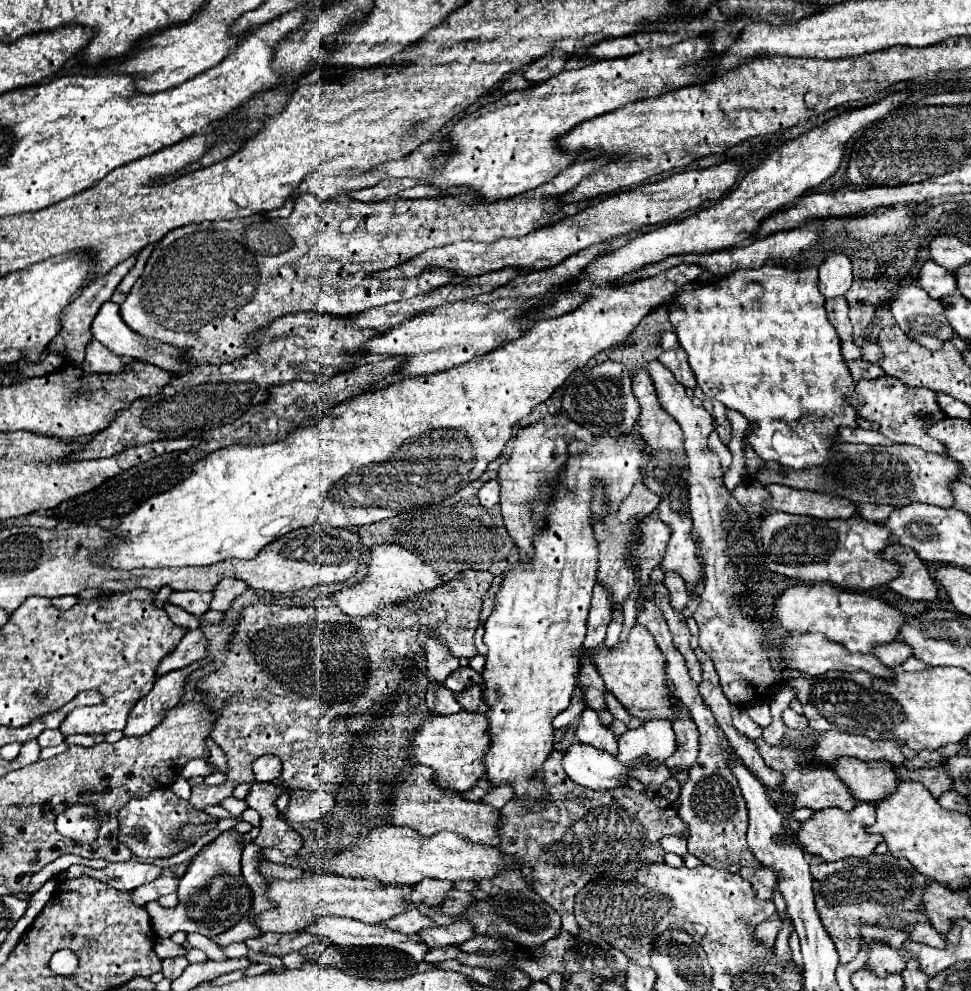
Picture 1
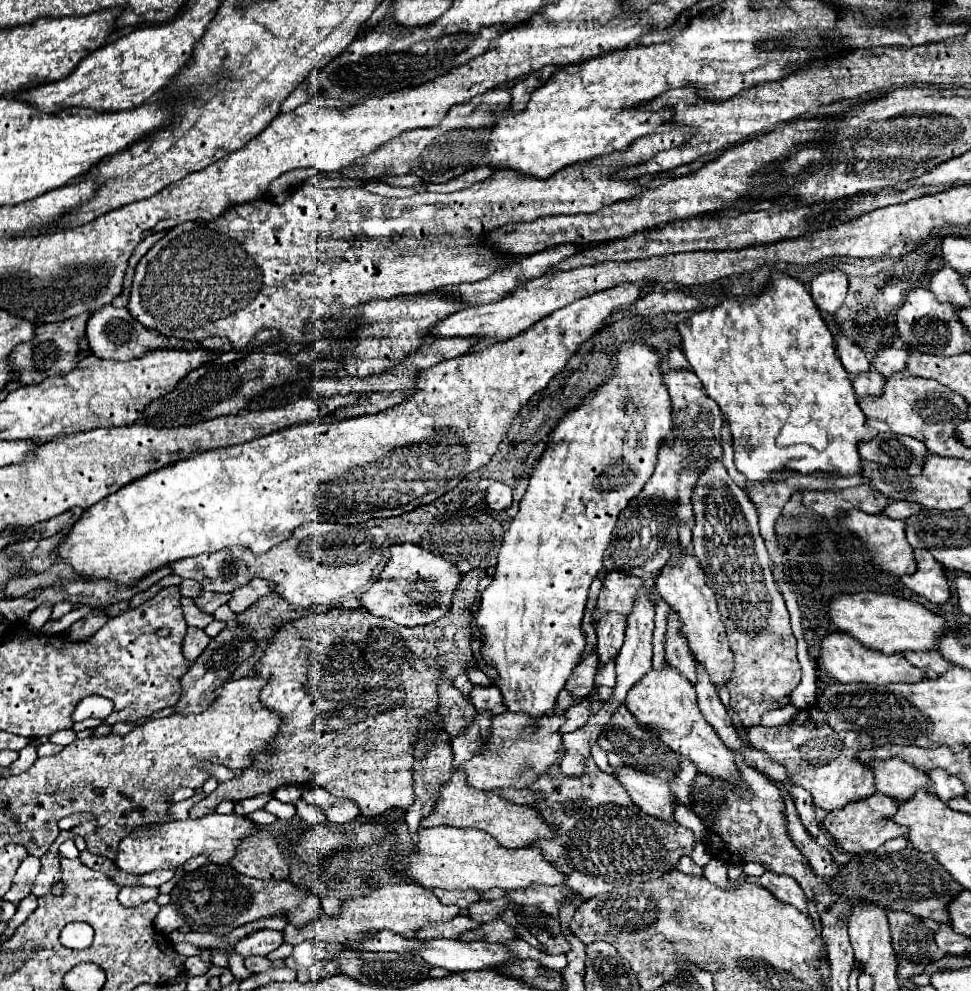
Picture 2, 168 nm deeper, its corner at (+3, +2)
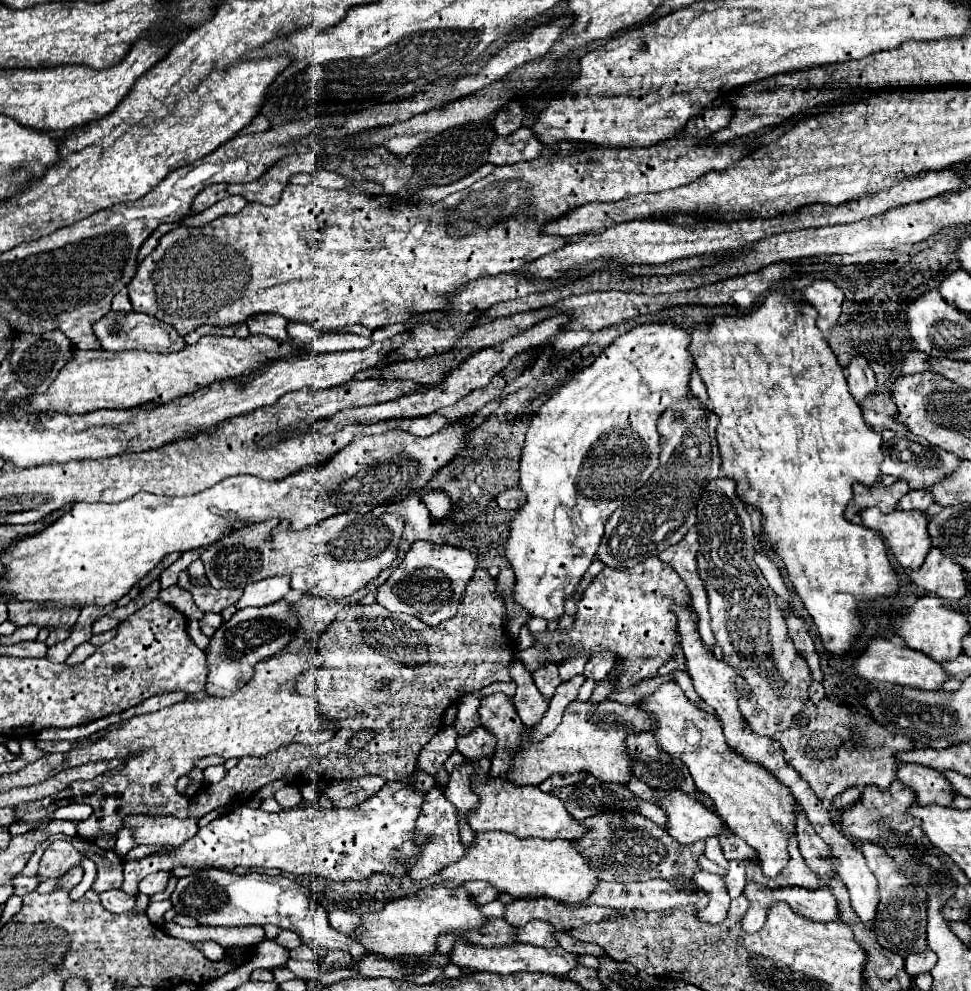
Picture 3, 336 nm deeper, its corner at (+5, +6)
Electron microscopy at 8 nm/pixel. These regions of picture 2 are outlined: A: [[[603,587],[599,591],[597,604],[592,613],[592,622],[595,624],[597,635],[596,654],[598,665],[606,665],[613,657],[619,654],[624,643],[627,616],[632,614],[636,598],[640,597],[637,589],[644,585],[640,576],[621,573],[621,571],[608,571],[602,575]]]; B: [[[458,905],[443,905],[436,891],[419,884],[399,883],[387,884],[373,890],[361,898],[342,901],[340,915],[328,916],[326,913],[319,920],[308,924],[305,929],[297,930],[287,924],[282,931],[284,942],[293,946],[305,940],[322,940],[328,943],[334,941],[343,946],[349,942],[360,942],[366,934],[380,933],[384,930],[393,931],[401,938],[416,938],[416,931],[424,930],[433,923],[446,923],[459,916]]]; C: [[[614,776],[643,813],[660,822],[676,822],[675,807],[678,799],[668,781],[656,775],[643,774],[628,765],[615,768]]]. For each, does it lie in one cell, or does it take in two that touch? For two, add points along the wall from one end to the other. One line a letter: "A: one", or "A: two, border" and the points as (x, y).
A: two, border (626, 617), (622, 613), (612, 612), (604, 615), (595, 624)
B: one
C: one

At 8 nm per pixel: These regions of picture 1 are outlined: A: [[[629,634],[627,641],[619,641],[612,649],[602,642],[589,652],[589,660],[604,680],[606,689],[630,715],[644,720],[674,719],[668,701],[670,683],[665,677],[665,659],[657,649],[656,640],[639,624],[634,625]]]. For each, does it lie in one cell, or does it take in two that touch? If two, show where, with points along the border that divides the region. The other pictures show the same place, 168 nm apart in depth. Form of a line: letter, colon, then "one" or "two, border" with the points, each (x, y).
A: one

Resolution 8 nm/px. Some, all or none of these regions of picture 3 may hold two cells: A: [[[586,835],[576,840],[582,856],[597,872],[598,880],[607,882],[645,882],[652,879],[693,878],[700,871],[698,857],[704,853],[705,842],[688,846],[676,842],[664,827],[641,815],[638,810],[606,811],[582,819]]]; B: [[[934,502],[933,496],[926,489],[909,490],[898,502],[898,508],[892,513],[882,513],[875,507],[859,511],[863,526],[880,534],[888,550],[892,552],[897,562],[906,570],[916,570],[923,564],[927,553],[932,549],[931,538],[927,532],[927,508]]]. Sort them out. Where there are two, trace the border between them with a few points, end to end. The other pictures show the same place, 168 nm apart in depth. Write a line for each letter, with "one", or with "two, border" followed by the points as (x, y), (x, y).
A: one
B: two, border (897, 509), (922, 510), (924, 512)

